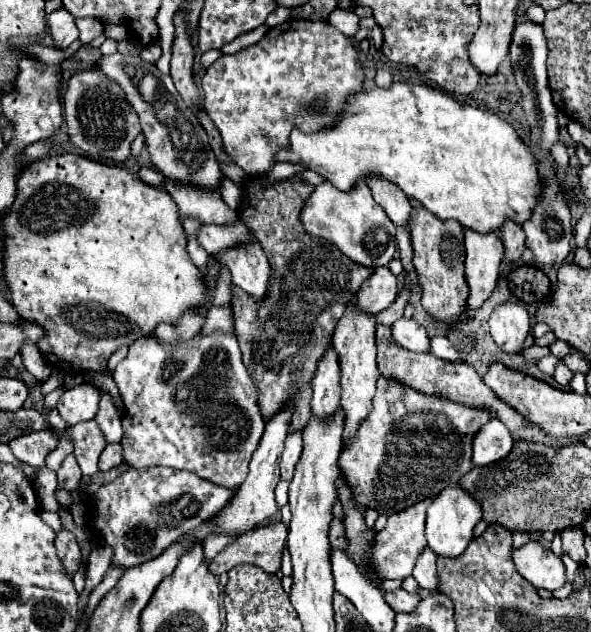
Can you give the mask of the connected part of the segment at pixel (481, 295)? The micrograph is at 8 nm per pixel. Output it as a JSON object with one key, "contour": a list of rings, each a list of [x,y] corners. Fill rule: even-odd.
{"contour":[[[465,229],[465,253],[465,277],[469,285],[467,313],[471,313],[477,311],[495,289],[503,245],[495,233],[481,235]]]}

